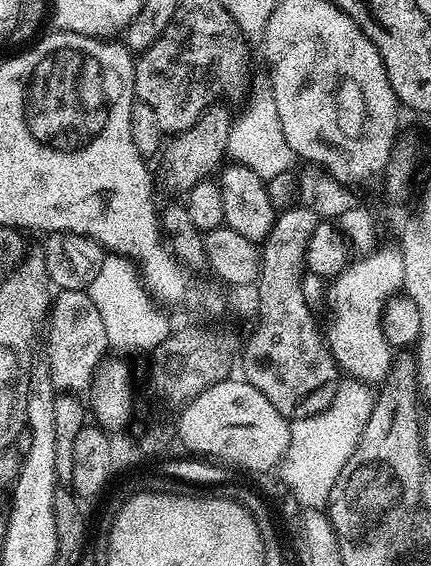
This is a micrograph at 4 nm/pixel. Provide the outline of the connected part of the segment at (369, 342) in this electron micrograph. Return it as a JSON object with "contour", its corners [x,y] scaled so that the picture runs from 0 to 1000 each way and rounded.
{"contour":[[[923,436],[877,438],[835,451],[835,459],[817,458],[754,509],[754,535],[768,549],[759,583],[754,576],[759,617],[812,670],[849,682],[886,680],[907,654],[912,617],[889,595],[884,562],[898,530],[935,509],[933,443]]]}

